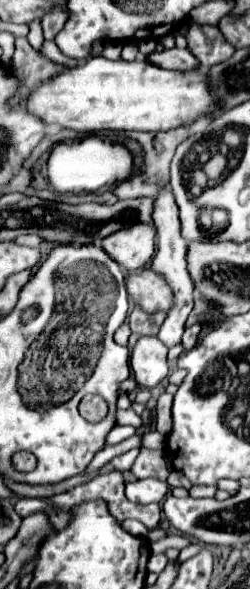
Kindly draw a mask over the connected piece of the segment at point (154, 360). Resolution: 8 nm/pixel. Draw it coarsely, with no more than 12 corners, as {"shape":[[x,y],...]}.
{"shape":[[156,336],[138,340],[130,368],[140,388],[168,376],[168,348]]}

